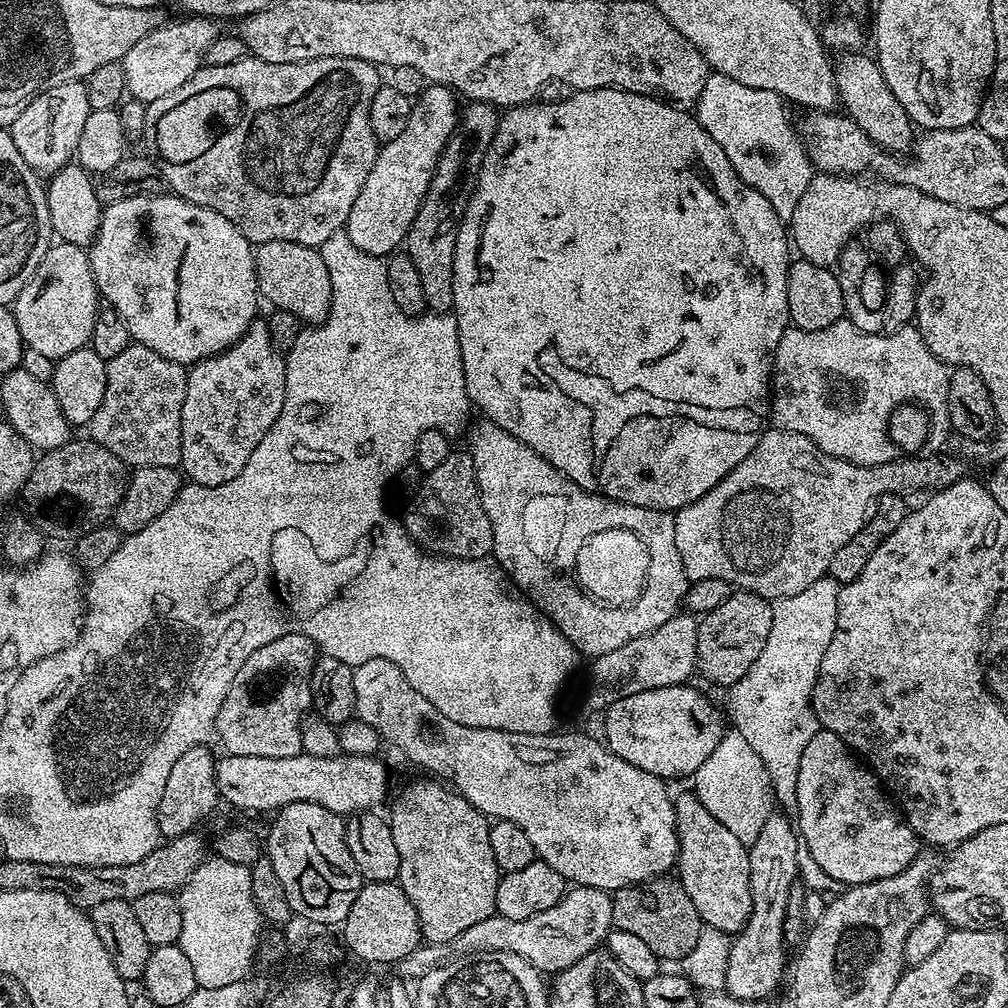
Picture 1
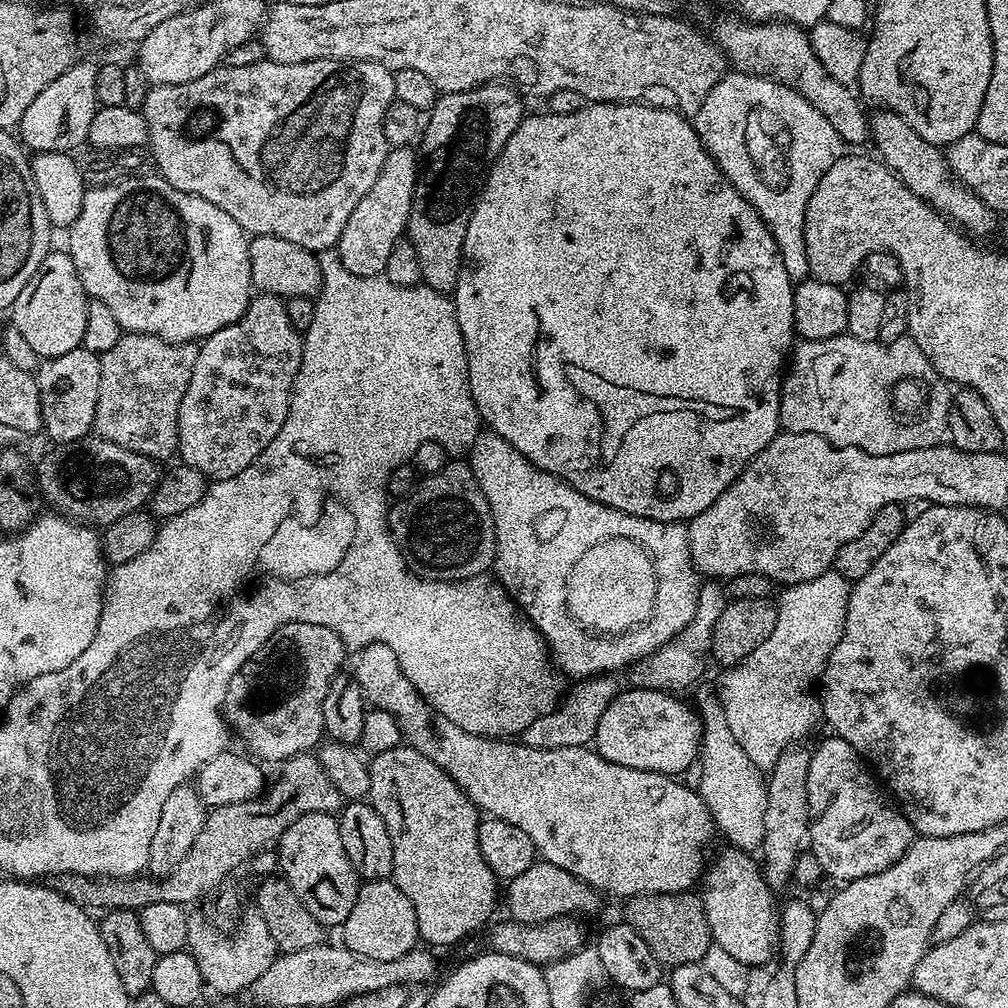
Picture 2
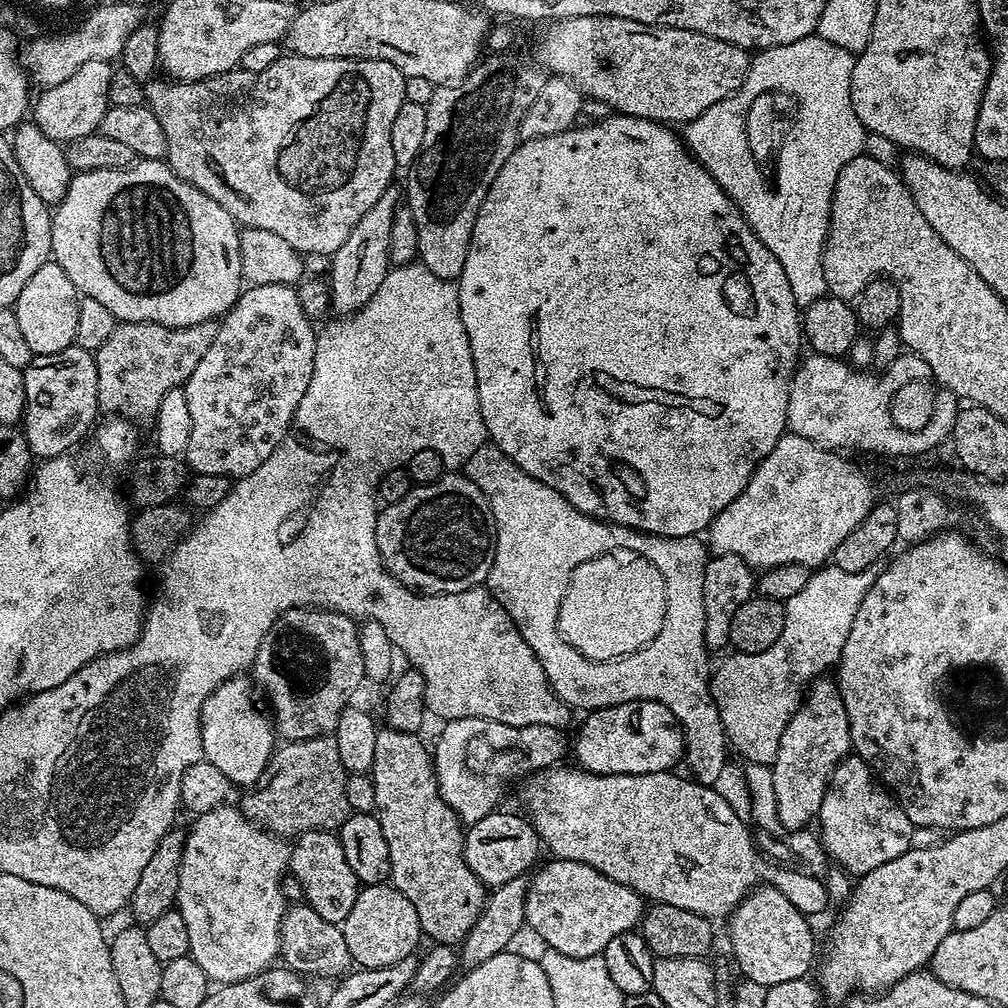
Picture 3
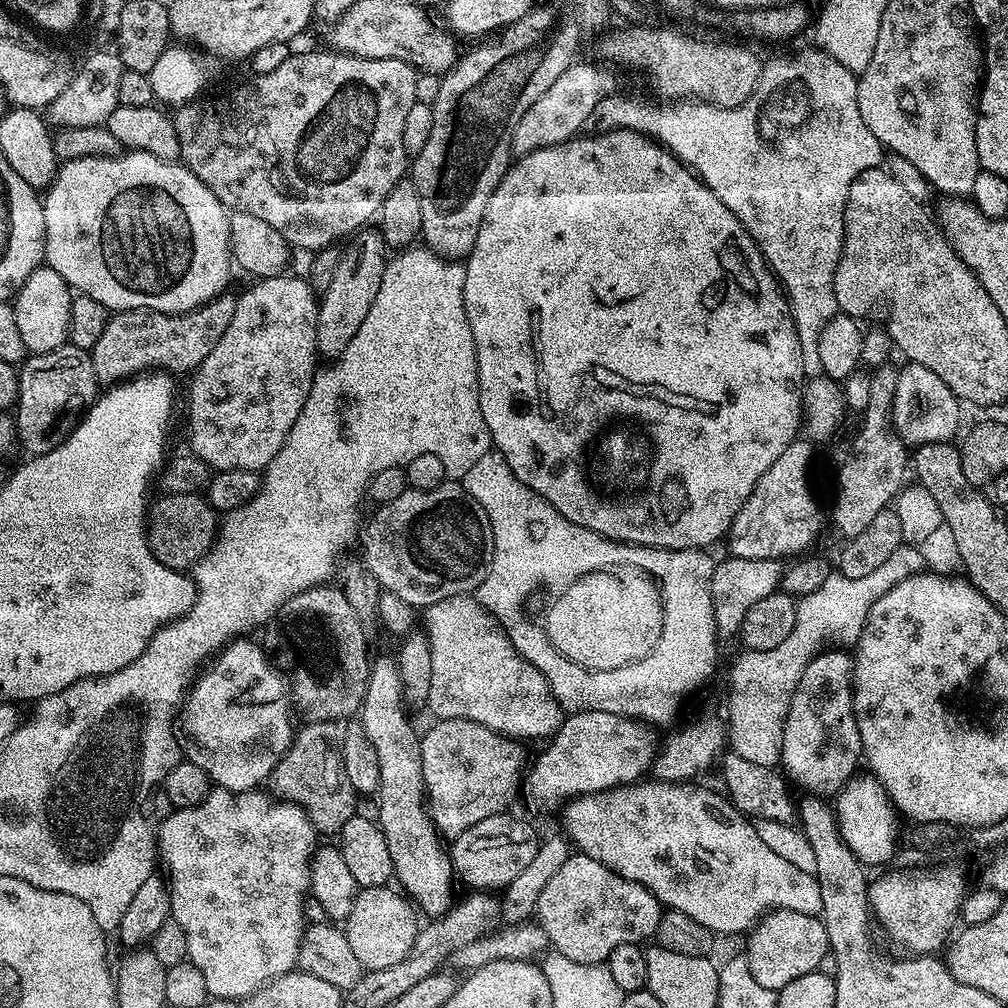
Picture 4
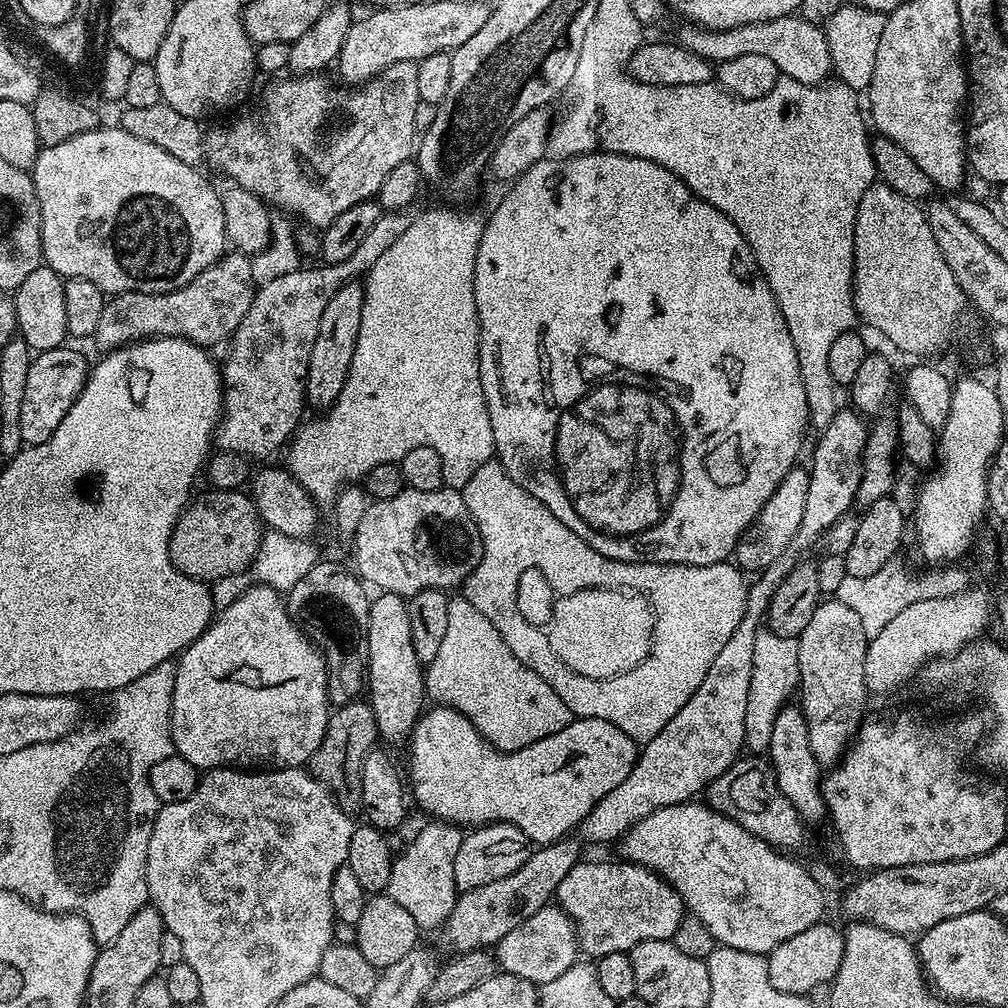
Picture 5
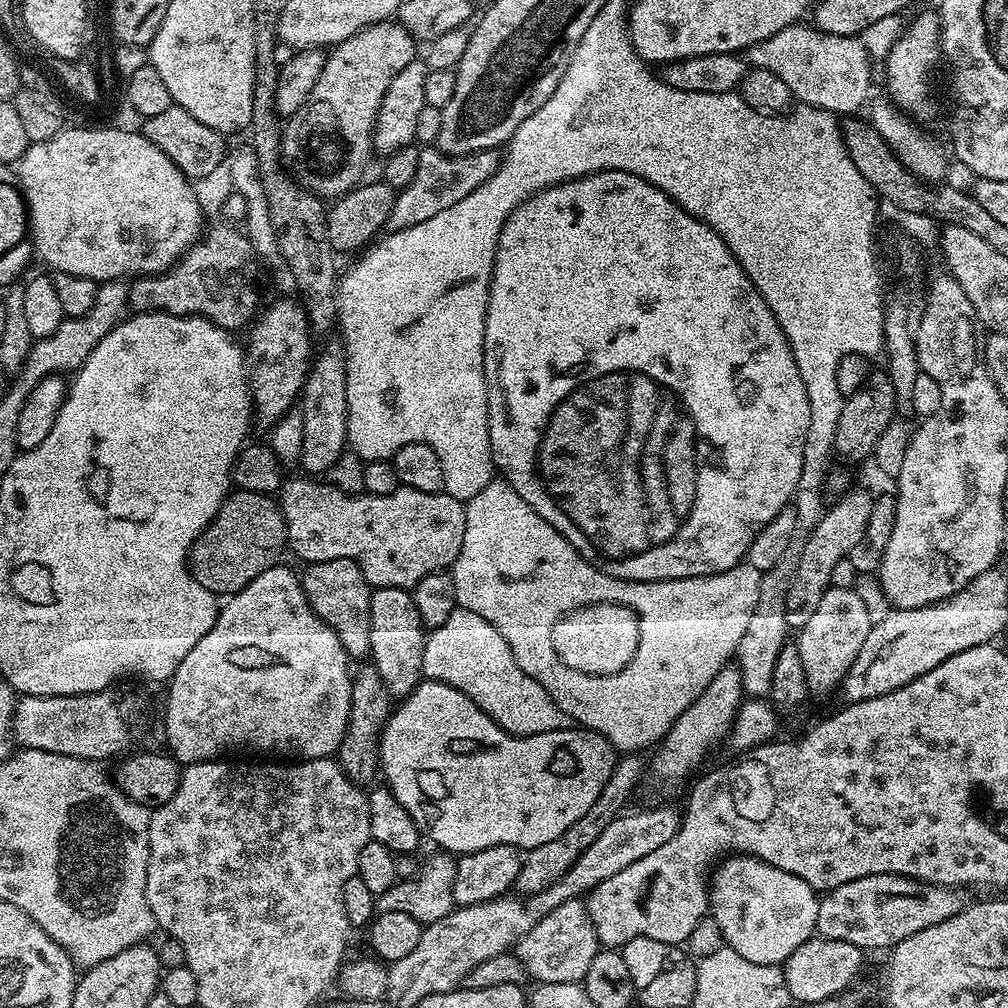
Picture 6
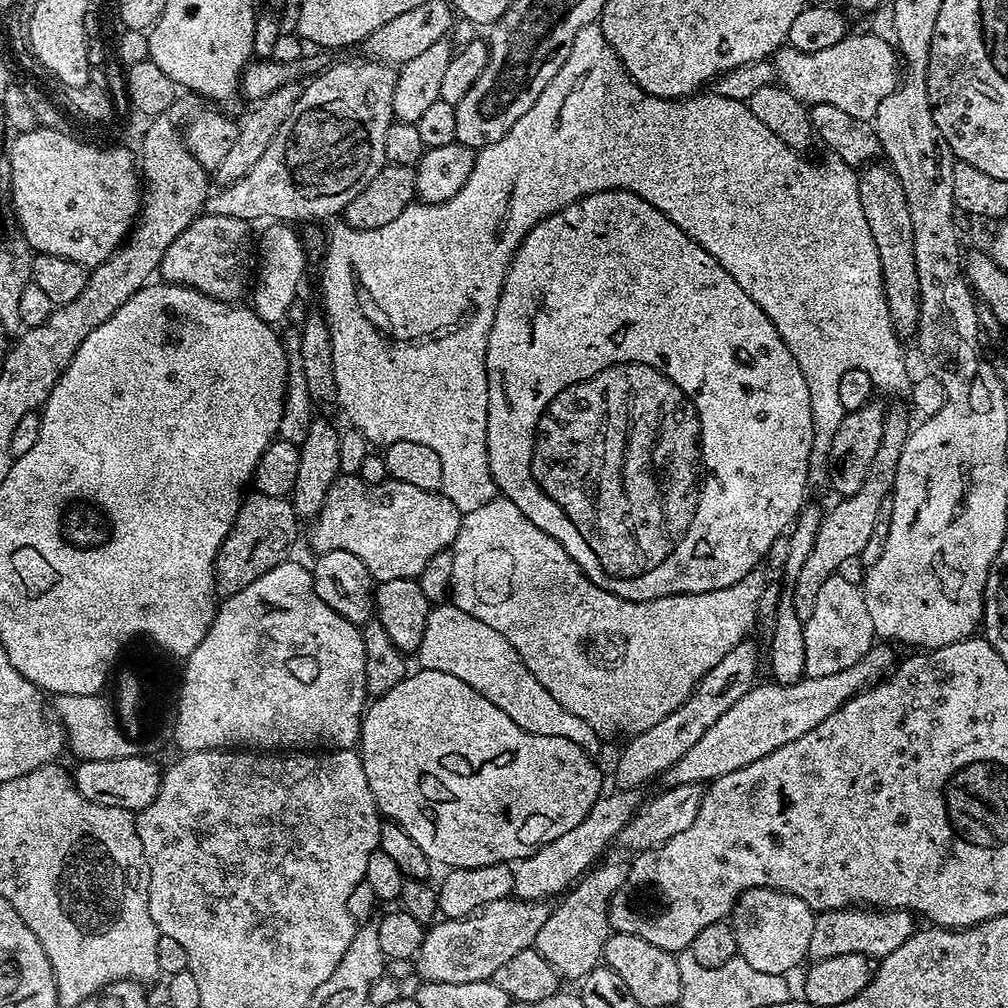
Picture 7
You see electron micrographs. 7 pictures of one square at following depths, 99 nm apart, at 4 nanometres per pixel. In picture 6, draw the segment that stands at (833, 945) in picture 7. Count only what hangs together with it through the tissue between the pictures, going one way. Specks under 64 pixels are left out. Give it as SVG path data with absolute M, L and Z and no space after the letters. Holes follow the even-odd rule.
M872 874L866 878L854 878L854 881L843 883L821 895L816 923L817 935L828 937L832 941L850 942L851 945L865 950L890 950L895 944L902 942L902 938L910 938L910 934L918 934L918 930L926 930L926 926L938 926L938 922L954 918L954 914L966 907L964 895L963 891L941 884L926 884L923 880L912 880L909 876Z

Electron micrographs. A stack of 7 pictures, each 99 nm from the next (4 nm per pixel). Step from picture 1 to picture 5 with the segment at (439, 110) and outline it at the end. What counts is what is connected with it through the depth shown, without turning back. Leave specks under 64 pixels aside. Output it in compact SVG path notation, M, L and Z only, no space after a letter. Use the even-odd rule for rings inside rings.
M360 282L343 284L330 298L326 311L322 314L322 323L318 325L318 338L314 338L314 350L310 354L308 367L308 394L306 404L309 409L327 410L342 394L346 378L350 374L350 362L354 358L354 346L358 342L358 330L362 326L364 309L364 285Z

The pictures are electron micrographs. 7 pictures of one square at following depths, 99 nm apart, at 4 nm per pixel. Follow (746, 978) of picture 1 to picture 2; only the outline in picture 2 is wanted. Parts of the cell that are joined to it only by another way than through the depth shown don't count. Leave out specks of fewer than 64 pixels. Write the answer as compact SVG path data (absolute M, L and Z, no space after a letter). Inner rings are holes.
M804 746L785 750L782 758L767 773L765 836L762 845L764 880L773 890L784 888L796 868L800 847L808 844L808 799L806 798L806 770L810 770L811 751Z

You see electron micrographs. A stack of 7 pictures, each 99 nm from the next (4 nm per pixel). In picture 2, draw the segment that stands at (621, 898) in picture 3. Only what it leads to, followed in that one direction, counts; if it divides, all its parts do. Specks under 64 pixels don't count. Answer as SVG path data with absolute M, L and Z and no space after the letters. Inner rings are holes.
M537 859L518 878L507 881L508 913L517 924L541 924L559 916L575 917L576 912L596 912L600 908L601 893L582 882L570 870L562 870L562 866L554 866L550 862Z

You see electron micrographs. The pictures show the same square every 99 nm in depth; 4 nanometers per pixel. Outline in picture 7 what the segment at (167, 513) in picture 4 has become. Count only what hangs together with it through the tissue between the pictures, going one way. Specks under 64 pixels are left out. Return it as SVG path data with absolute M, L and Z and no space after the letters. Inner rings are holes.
M257 491L245 495L230 534L226 534L216 555L217 593L224 598L238 594L246 590L250 582L289 559L291 552L288 551L296 540L296 524L296 512L285 497L267 496Z

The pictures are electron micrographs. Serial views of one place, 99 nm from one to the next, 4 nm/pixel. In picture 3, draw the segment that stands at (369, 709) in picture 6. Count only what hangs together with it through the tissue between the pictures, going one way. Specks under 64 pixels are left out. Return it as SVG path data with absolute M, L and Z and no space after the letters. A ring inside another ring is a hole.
M335 735L290 740L281 743L272 753L262 783L253 787L249 791L253 792L244 801L239 801L238 807L248 820L253 820L255 824L267 828L270 832L275 832L277 836L295 838L302 832L336 832L350 815L346 796L347 782L348 776L342 766L342 758L338 758L338 742Z

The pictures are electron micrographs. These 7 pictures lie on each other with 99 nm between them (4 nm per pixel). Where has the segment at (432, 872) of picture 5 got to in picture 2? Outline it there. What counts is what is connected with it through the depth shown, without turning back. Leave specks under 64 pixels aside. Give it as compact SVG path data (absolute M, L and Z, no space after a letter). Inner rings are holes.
M612 674L590 676L587 680L573 683L572 689L567 689L558 707L550 710L550 714L542 714L542 718L534 718L530 726L522 734L522 742L526 746L534 746L542 750L562 750L562 746L578 746L587 748L595 741L598 721L606 714L606 706L616 697L617 677Z

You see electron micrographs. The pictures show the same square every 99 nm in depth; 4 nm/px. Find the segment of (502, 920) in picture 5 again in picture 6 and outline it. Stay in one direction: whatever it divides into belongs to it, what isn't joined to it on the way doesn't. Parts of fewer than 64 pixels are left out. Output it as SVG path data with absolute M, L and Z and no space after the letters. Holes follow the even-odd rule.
M621 755L610 774L608 784L602 790L602 794L598 794L598 802L594 802L594 806L590 806L590 810L586 810L586 814L582 814L582 818L578 818L578 822L570 826L570 830L566 830L566 834L554 838L554 842L546 842L531 849L523 857L520 873L514 885L515 891L520 894L541 892L546 890L546 886L558 882L558 878L562 878L562 874L566 874L566 870L570 870L570 866L574 866L580 855L597 840L598 834L602 834L602 830L606 830L606 826L610 826L610 822L614 822L614 818L625 811L624 803L631 796L632 790L639 786L640 779L644 776L644 768L646 772L646 760L643 755Z

